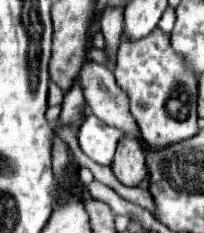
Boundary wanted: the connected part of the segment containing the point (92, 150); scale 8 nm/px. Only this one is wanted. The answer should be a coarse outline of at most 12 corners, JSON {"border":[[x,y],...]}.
{"border":[[87,112],[77,132],[81,150],[111,164],[123,132]]}

